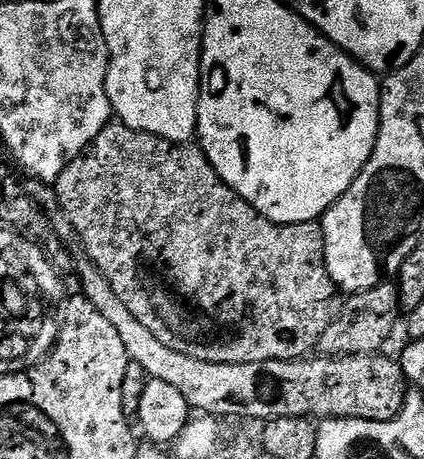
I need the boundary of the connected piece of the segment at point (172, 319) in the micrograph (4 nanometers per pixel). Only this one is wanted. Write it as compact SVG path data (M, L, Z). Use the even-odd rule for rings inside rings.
M111 120L100 133L98 133L93 140L90 141L89 145L90 153L92 151L98 152L100 150L104 152L138 152L138 156L142 160L164 160L162 164L146 164L140 160L132 160L130 158L116 158L114 160L110 158L98 158L90 153L79 155L67 164L64 172L62 173L62 182L69 186L71 192L78 196L80 194L86 196L89 193L96 198L106 200L108 202L78 202L74 206L74 210L67 209L65 211L65 216L70 222L70 226L73 227L74 231L78 234L78 241L81 243L83 248L83 253L85 257L89 258L90 262L97 268L99 272L108 280L109 286L112 288L116 296L119 296L120 300L123 301L124 306L132 312L132 316L135 316L136 320L148 329L148 332L152 332L152 336L156 336L156 340L159 340L165 347L172 348L173 351L178 351L184 355L190 355L194 359L202 359L205 362L210 363L262 363L262 362L287 362L287 361L297 361L300 358L307 357L316 347L319 340L319 336L323 334L329 328L330 324L334 322L338 314L338 309L340 306L340 298L338 295L338 289L334 284L334 281L328 276L328 260L326 259L326 248L324 247L326 241L322 235L321 225L317 221L312 222L293 222L292 224L284 225L283 222L273 222L268 220L264 215L258 214L256 208L252 208L244 199L238 195L232 188L228 188L220 180L220 176L212 168L212 164L207 160L205 152L202 150L201 145L198 144L175 144L173 142L165 142L162 138L157 138L156 135L149 133L145 130L133 130L128 128L124 123L117 120Z

